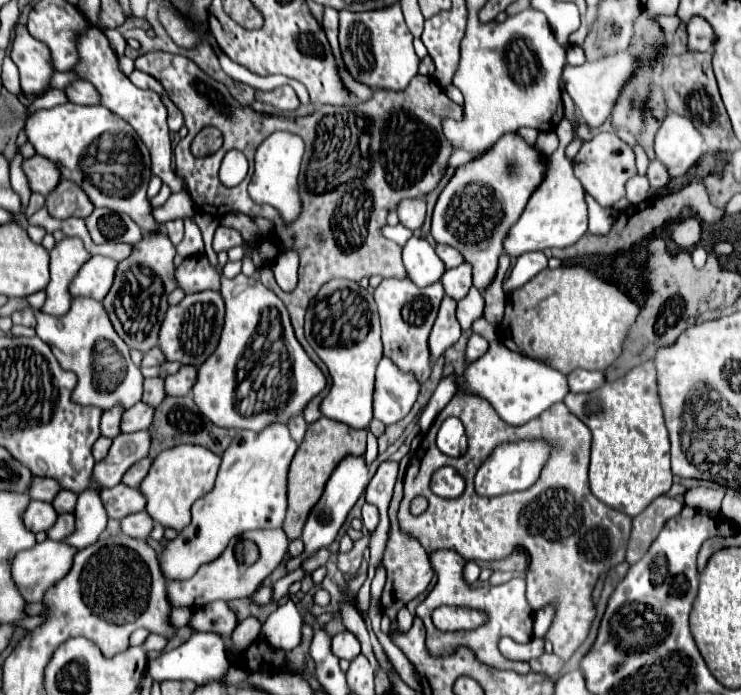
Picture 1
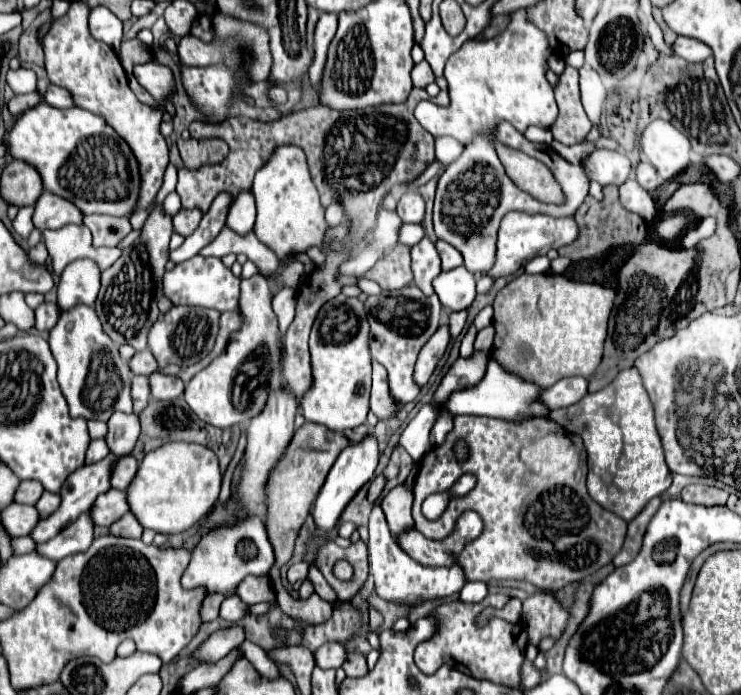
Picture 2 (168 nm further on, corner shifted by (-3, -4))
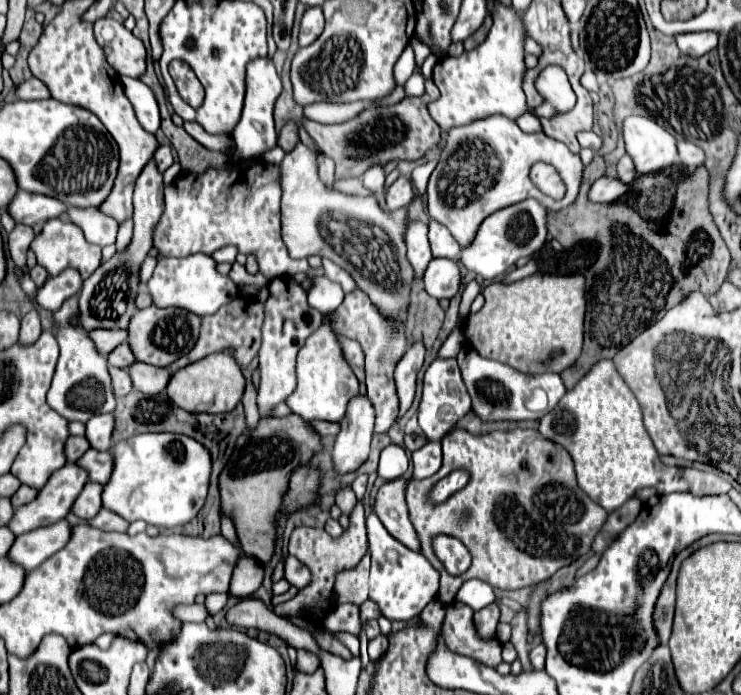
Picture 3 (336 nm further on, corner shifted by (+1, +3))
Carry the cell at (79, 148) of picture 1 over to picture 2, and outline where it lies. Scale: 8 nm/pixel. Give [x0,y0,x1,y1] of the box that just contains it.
[8,103,140,217]

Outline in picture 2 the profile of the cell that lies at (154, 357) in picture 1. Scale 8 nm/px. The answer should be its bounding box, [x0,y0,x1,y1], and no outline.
[130,349,158,375]

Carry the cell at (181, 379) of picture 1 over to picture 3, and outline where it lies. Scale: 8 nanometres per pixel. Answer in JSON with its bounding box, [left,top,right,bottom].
[130,362,170,394]

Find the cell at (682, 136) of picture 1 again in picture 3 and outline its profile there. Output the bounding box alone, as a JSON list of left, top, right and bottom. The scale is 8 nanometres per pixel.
[622,116,678,174]

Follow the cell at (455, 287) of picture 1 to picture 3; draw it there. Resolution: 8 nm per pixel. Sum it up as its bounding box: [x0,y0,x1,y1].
[424,258,462,300]

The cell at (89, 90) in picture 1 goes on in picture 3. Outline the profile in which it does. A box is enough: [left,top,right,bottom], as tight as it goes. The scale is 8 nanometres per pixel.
[16,78,52,100]

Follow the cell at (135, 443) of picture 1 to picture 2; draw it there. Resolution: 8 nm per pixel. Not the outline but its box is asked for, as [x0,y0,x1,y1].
[30,455,118,543]

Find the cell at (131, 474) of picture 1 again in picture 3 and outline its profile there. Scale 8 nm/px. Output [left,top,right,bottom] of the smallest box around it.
[76,448,114,484]

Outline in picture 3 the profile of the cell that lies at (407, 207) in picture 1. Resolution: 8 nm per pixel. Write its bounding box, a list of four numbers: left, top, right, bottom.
[386,176,414,210]

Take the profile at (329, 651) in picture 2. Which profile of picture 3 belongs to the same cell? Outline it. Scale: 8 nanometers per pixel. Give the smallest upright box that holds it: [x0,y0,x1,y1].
[298,648,320,672]

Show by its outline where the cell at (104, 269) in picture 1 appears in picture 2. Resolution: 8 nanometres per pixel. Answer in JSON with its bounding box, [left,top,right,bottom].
[58,259,100,311]

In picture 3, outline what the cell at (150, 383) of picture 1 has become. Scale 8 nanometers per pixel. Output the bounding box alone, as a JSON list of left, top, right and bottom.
[110,368,132,396]

